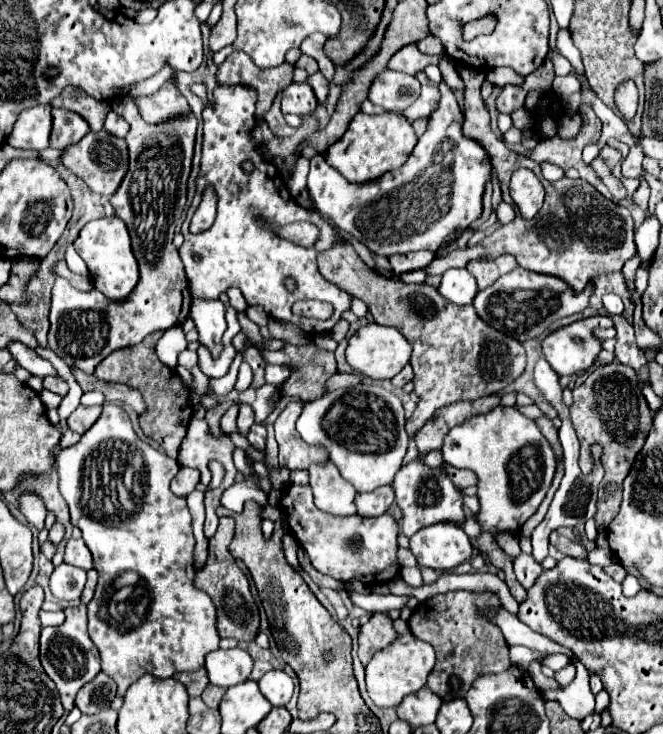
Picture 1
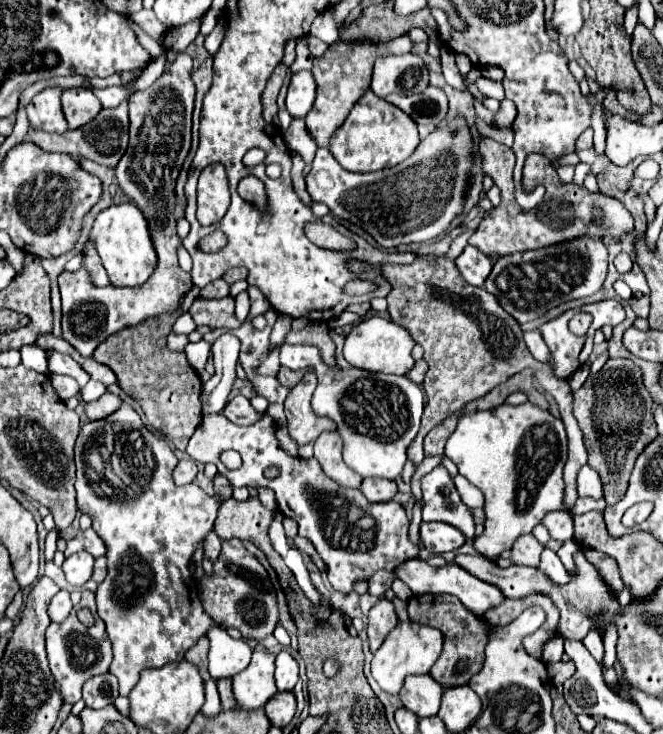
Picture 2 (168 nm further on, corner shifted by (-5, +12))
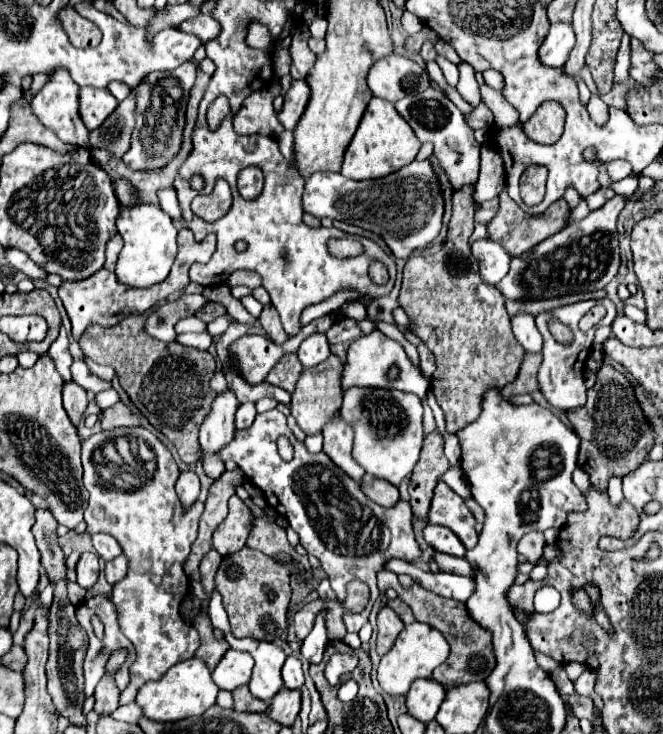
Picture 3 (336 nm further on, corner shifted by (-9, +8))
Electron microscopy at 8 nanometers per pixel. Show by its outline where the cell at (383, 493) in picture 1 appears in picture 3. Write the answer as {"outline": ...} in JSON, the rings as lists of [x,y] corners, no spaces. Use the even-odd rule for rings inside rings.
{"outline":[[[369,474],[363,476],[361,488],[363,488],[363,492],[365,492],[373,502],[377,502],[379,506],[393,506],[393,504],[399,500],[399,490],[397,490],[397,486],[389,484],[387,480],[373,478],[373,476],[369,476]]]}

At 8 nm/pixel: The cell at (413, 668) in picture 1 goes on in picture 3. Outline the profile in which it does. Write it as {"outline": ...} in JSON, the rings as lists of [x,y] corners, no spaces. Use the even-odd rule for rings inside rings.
{"outline":[[[423,622],[407,624],[401,630],[395,646],[385,656],[381,656],[377,680],[379,680],[381,688],[385,692],[389,692],[391,696],[405,696],[413,680],[429,678],[433,674],[433,670],[447,660],[447,656],[449,656],[449,644],[437,628],[423,624]]]}

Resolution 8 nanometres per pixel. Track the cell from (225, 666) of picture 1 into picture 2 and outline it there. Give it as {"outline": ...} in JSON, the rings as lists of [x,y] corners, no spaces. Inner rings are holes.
{"outline":[[[213,626],[207,630],[207,638],[211,640],[209,650],[209,674],[213,680],[219,678],[233,678],[235,674],[243,672],[251,662],[251,648],[241,640],[233,640],[225,628]]]}

